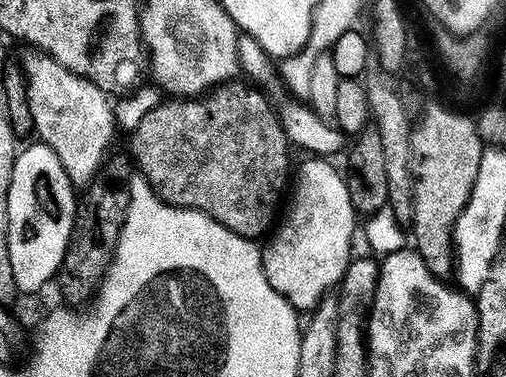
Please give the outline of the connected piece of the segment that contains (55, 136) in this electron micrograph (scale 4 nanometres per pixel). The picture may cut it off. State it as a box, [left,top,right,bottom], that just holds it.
[21,50,115,189]

